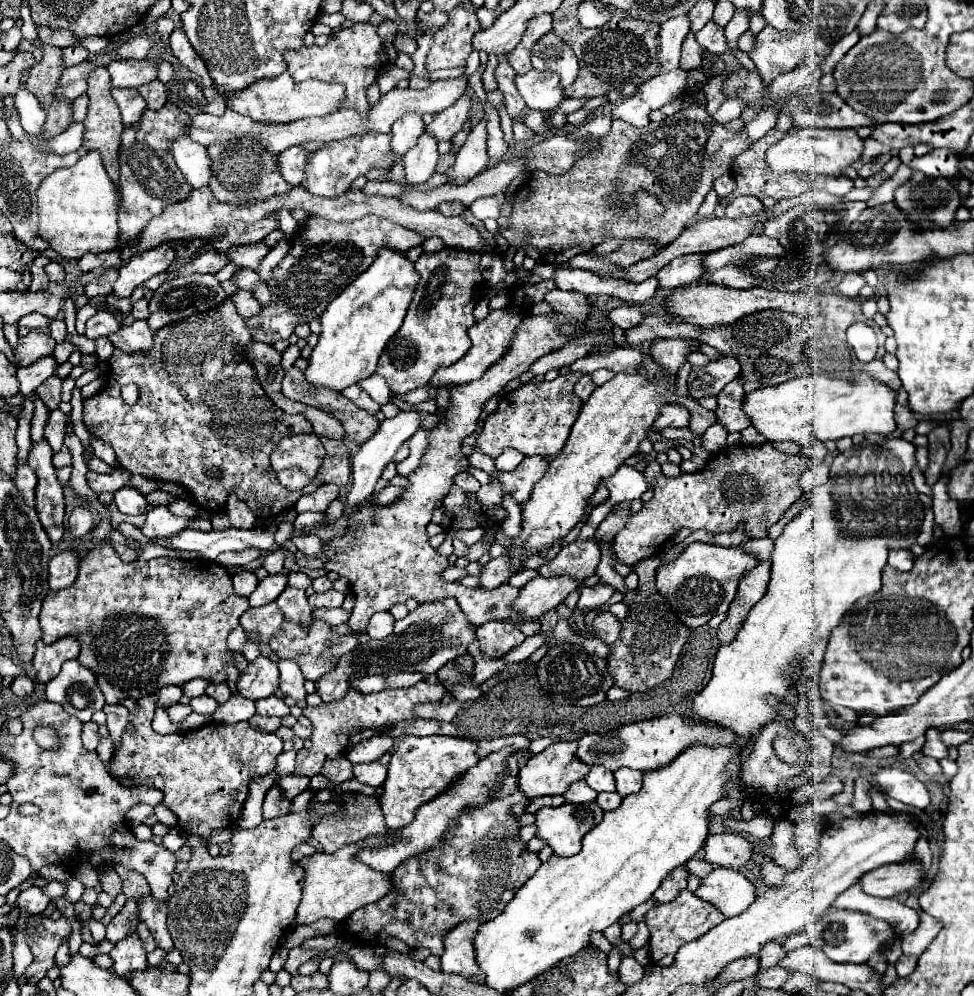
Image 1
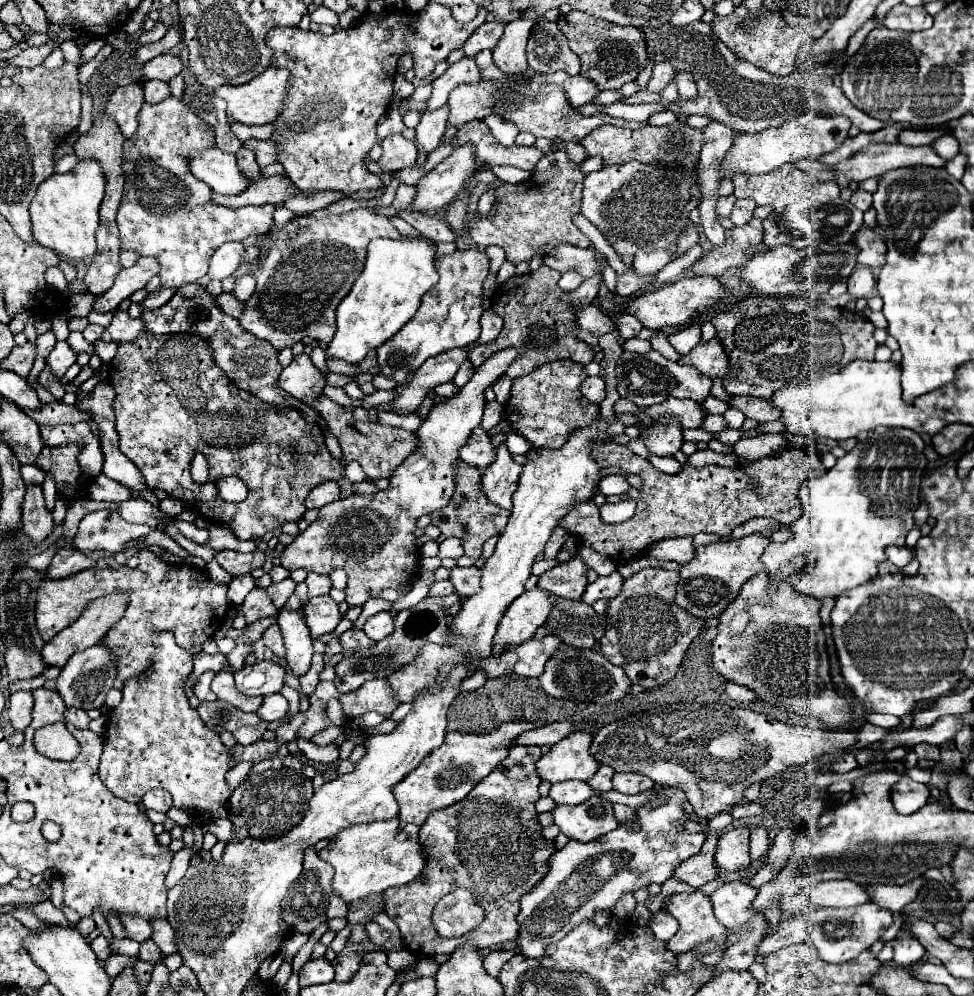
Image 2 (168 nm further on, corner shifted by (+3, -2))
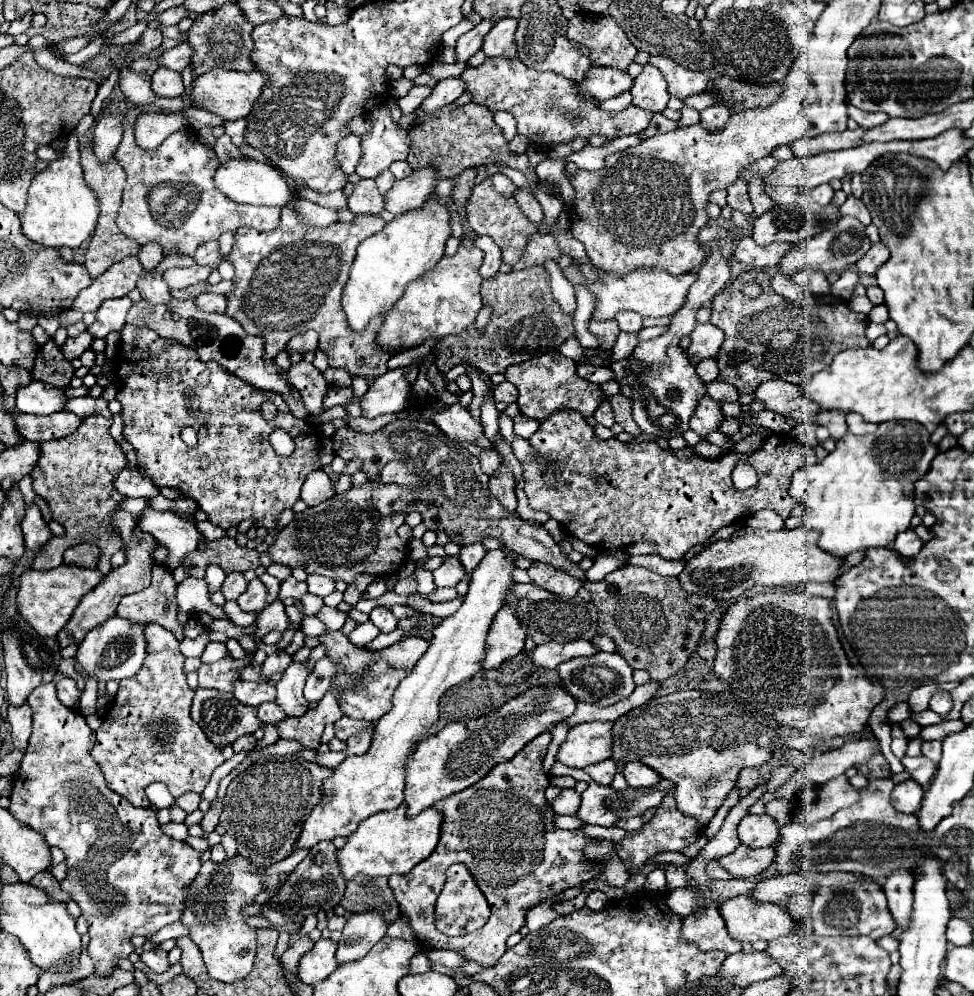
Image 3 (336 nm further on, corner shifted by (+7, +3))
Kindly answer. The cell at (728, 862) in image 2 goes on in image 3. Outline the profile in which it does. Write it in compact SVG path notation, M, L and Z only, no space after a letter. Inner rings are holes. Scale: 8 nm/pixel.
M767 814L745 816L739 822L739 840L741 840L741 844L745 844L753 850L773 846L777 838L779 838L779 826Z

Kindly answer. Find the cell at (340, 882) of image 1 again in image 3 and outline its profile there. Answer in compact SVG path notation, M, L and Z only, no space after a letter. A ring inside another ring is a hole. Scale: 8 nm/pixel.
M405 804L391 812L379 812L377 816L369 816L359 824L359 828L347 838L345 846L337 850L337 862L343 872L343 878L349 882L357 874L379 878L391 874L407 874L413 866L425 860L437 846L439 840L441 814L433 808L417 814L415 818L405 816Z

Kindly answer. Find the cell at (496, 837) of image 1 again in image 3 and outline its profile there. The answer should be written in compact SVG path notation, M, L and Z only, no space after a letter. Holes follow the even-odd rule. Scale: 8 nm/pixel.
M543 732L543 736L523 746L511 760L497 764L483 780L433 806L443 816L437 848L409 874L393 874L389 878L399 910L409 920L423 948L465 950L465 954L471 954L471 960L481 966L491 966L507 950L505 940L525 926L525 910L531 904L559 894L565 888L589 882L601 872L597 864L587 864L583 860L583 848L589 838L579 830L559 830L553 826L553 808L543 796L549 778L541 768L541 756L549 742L551 734ZM451 864L467 866L491 906L491 916L481 930L455 938L441 934L433 918L435 898L445 884L445 872Z

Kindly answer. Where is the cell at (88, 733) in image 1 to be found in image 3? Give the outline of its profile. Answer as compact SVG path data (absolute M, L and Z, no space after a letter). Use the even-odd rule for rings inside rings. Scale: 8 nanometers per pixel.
M61 678L57 682L57 696L67 708L75 710L75 704L79 702L79 690L75 686L75 680L73 678Z

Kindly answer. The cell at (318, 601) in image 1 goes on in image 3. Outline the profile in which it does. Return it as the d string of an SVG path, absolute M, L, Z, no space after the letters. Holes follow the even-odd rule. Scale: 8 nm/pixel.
M323 606L317 614L315 614L325 626L329 632L335 632L335 630L341 630L343 622L347 620L347 614L339 612L337 608L329 608L329 606Z

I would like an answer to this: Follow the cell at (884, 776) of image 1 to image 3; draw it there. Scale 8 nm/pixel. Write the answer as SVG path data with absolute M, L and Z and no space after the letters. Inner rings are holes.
M911 778L899 782L891 794L891 802L895 810L905 812L905 814L917 812L921 808L921 798L923 798L923 788Z

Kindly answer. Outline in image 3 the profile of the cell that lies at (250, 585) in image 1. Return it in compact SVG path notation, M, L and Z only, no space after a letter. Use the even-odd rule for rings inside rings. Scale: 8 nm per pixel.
M241 572L227 574L221 590L223 590L223 596L225 596L227 600L237 600L237 598L247 590L247 580L243 578Z

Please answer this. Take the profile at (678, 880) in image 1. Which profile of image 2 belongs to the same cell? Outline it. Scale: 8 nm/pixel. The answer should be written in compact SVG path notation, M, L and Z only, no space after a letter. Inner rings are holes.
M707 835L707 841L705 845L701 847L701 851L683 861L677 869L675 869L675 879L683 881L683 883L689 883L693 889L705 885L707 881L713 881L717 879L719 871L715 867L715 835Z

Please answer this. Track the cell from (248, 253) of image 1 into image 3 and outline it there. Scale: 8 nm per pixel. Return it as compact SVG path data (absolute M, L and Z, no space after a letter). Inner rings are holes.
M211 240L203 246L199 246L199 250L195 252L195 264L199 266L211 266L213 270L219 266L221 262L221 252L219 252L219 242L217 240Z

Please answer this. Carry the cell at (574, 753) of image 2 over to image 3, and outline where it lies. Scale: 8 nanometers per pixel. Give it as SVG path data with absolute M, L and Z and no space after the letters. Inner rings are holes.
M587 722L573 726L567 734L567 740L559 746L559 752L555 756L557 762L569 766L569 768L587 768L591 764L599 764L611 756L611 722Z

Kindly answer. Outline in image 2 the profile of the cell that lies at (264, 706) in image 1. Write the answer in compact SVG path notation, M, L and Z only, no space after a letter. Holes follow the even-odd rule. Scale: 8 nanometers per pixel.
M279 693L267 695L261 709L257 711L257 715L263 717L265 721L279 721L285 717L285 713L287 713L287 699Z

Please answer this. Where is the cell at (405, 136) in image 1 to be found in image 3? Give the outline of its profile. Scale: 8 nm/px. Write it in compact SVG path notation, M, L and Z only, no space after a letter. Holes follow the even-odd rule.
M385 106L373 109L368 118L372 121L373 130L369 132L369 136L363 140L363 154L359 160L359 166L355 168L355 172L361 178L377 178L383 170L387 170L395 160L405 160L411 148L411 138L407 136L407 130L399 128L397 124L393 124L391 114Z

